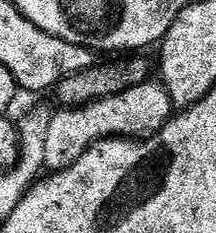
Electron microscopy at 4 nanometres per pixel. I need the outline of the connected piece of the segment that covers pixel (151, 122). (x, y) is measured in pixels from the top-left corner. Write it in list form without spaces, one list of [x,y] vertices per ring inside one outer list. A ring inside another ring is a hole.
[[[150,80],[135,88],[119,92],[119,96],[107,96],[107,100],[92,102],[86,106],[61,108],[52,115],[47,131],[45,170],[66,170],[87,148],[104,138],[148,138],[168,124],[175,113],[171,96],[160,81]]]

